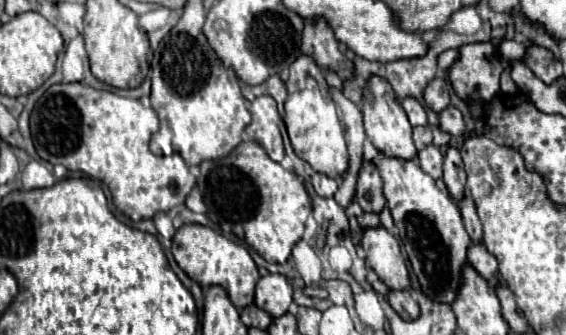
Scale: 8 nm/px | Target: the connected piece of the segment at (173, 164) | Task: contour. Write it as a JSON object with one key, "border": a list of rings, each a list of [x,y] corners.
{"border":[[[58,83],[46,89],[46,93],[36,101],[30,115],[30,129],[36,153],[40,159],[52,165],[64,165],[70,171],[80,171],[96,181],[102,181],[110,193],[115,207],[134,221],[152,219],[160,211],[176,211],[184,207],[184,201],[196,177],[190,173],[188,165],[180,155],[154,155],[148,149],[150,135],[158,131],[158,115],[152,107],[144,107],[138,99],[122,97],[112,91],[100,91],[84,83]]]}

